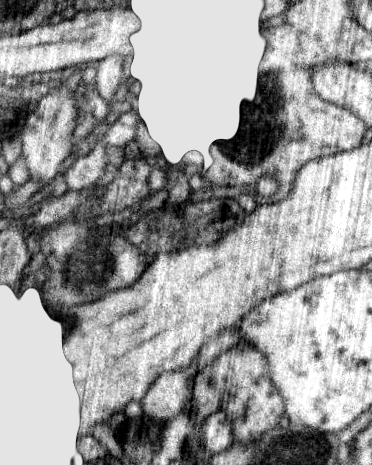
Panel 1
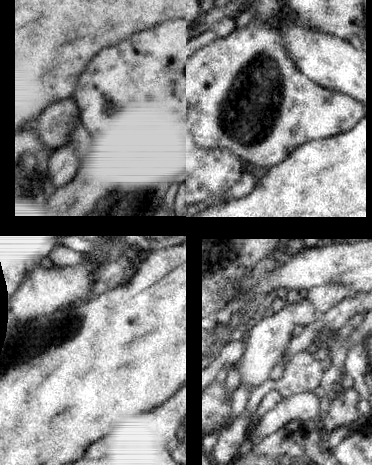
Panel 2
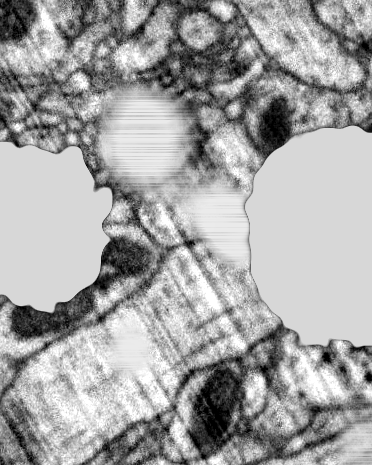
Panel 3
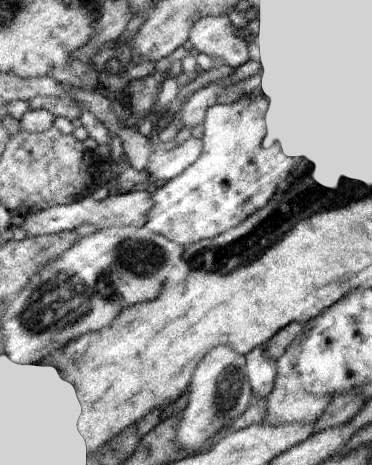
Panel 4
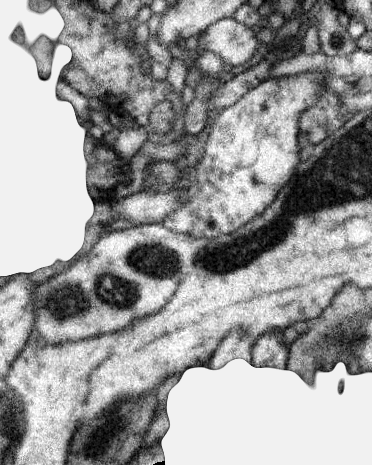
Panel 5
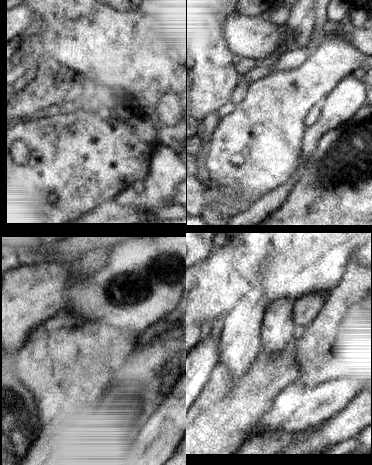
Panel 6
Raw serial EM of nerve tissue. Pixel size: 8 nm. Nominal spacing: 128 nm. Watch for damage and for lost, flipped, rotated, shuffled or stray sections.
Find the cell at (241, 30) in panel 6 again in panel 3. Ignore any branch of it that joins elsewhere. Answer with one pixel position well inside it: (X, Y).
(198, 31)

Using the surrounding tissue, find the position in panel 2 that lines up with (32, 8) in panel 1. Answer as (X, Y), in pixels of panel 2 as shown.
(234, 247)

